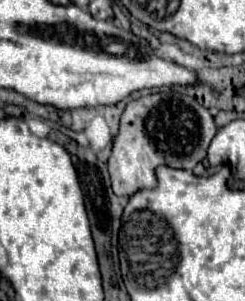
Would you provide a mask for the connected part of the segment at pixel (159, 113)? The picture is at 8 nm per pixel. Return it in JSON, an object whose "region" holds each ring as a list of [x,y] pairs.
{"region":[[[166,91],[128,101],[120,115],[120,129],[114,137],[112,153],[108,159],[112,191],[116,195],[130,197],[140,189],[156,187],[154,169],[158,165],[192,171],[202,159],[206,159],[208,145],[216,131],[218,127],[214,125],[210,111],[190,95]]]}

